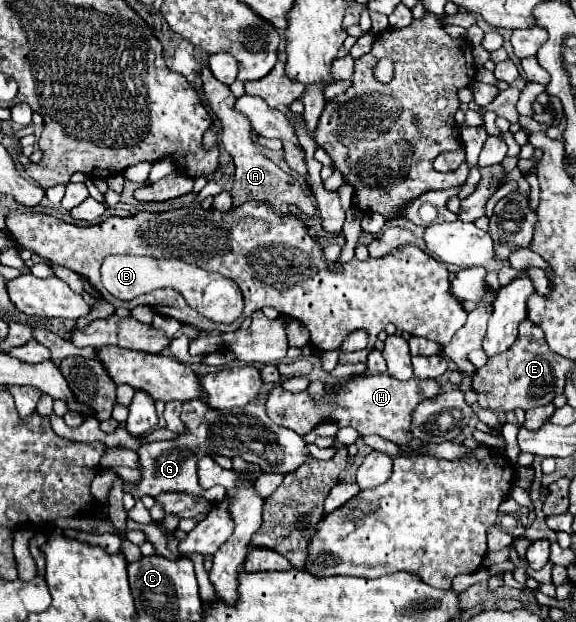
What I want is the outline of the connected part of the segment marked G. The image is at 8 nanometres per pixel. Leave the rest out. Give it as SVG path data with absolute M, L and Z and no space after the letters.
M191 400L183 404L181 420L185 424L185 434L177 434L173 440L161 440L143 444L137 454L141 462L141 482L137 486L127 486L125 490L131 492L135 498L145 494L157 496L163 492L185 492L191 496L203 497L210 502L221 502L226 496L222 486L214 486L203 490L197 481L197 462L203 456L227 456L239 454L247 462L255 462L261 466L263 472L281 472L289 474L301 466L305 454L309 452L305 446L303 436L295 434L289 428L277 426L273 420L267 418L265 406L251 402L241 410L217 410L205 404L205 400Z

